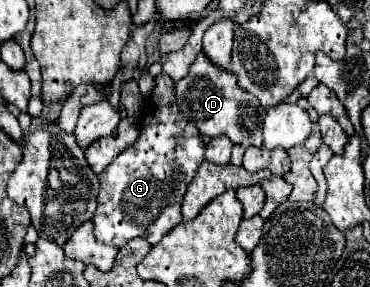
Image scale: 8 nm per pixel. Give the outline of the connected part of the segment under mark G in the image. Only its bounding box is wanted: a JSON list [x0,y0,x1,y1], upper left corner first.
[91,74,205,248]

